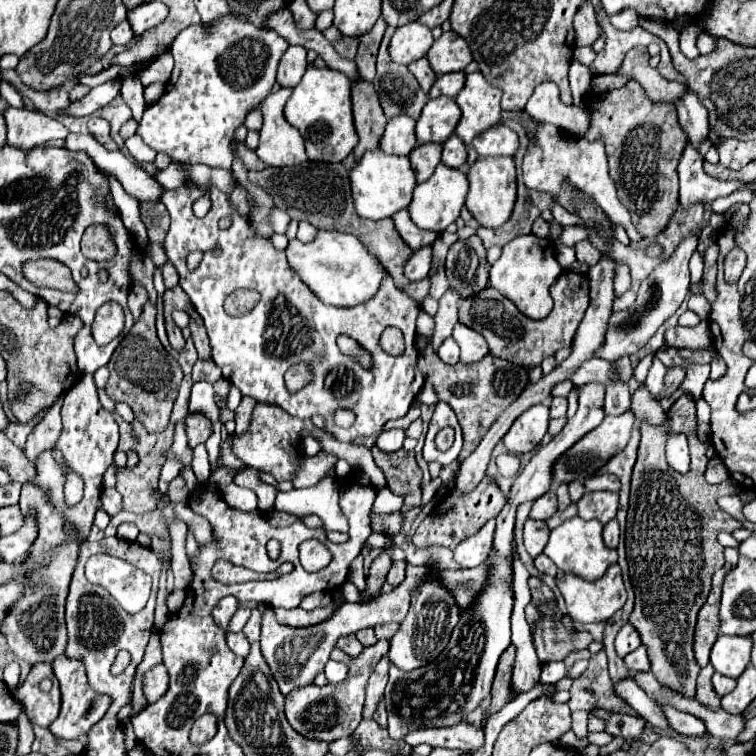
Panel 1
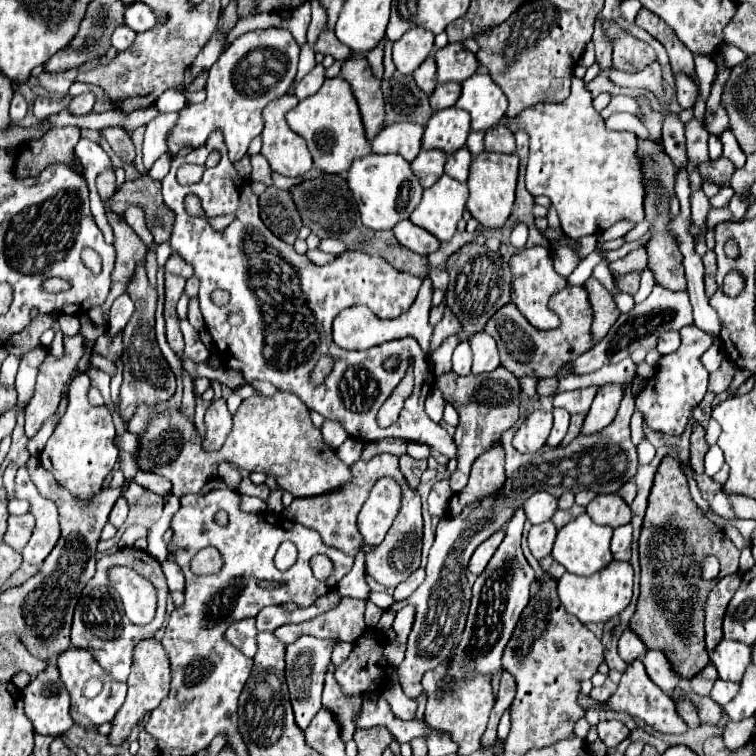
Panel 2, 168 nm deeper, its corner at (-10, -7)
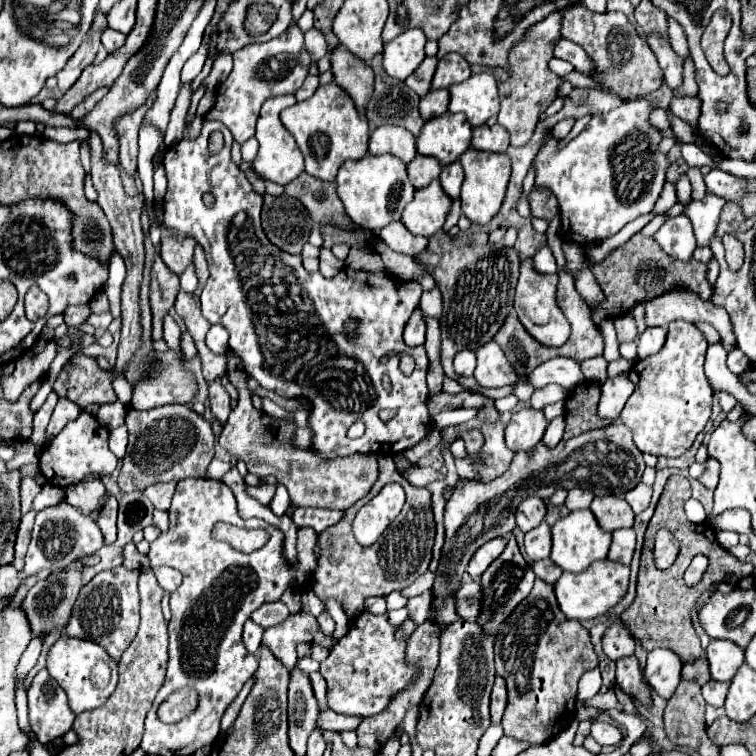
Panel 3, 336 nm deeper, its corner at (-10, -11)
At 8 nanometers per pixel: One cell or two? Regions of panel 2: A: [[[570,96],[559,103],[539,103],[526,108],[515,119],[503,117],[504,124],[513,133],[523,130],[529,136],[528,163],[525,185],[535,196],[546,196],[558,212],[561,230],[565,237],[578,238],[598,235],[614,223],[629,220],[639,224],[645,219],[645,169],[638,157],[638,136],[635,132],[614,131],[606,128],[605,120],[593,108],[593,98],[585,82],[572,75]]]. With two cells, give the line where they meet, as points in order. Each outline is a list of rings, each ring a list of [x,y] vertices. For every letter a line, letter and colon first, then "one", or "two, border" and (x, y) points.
A: one

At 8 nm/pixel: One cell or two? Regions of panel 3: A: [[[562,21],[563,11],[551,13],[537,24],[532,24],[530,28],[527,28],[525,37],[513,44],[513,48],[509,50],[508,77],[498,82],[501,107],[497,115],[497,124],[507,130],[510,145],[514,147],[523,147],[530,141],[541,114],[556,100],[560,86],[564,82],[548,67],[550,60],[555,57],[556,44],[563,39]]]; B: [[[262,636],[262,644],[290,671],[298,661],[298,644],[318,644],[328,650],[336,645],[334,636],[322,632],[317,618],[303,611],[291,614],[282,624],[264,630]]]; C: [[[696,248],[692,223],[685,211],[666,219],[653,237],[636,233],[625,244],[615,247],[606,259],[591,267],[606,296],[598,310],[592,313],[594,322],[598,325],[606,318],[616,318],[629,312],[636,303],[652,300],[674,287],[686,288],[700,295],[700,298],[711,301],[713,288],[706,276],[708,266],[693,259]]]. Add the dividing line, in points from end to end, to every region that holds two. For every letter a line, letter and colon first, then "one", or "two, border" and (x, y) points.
A: one
B: one
C: two, border (654, 237), (654, 240), (661, 249), (676, 259), (681, 261), (693, 259)

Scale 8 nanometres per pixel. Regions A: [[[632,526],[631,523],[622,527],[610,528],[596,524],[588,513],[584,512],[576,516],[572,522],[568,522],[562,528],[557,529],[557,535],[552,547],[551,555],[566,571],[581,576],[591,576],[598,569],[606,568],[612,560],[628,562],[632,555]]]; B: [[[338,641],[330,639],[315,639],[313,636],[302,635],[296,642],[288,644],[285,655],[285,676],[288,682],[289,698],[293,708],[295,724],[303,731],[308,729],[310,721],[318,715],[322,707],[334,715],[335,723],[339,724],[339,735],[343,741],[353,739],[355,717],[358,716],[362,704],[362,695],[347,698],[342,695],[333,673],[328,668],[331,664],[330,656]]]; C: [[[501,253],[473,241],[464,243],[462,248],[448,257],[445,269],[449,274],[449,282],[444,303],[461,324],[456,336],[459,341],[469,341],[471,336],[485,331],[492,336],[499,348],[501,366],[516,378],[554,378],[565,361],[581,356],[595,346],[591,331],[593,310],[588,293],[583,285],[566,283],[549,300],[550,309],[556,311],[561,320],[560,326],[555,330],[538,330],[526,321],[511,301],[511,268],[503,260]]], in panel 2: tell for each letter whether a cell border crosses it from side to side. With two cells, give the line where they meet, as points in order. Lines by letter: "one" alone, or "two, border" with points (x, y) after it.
A: two, border (613, 529), (610, 536), (610, 551), (613, 558)
B: two, border (327, 667), (320, 697), (322, 706)
C: two, border (510, 302), (489, 319), (483, 327), (484, 330)

